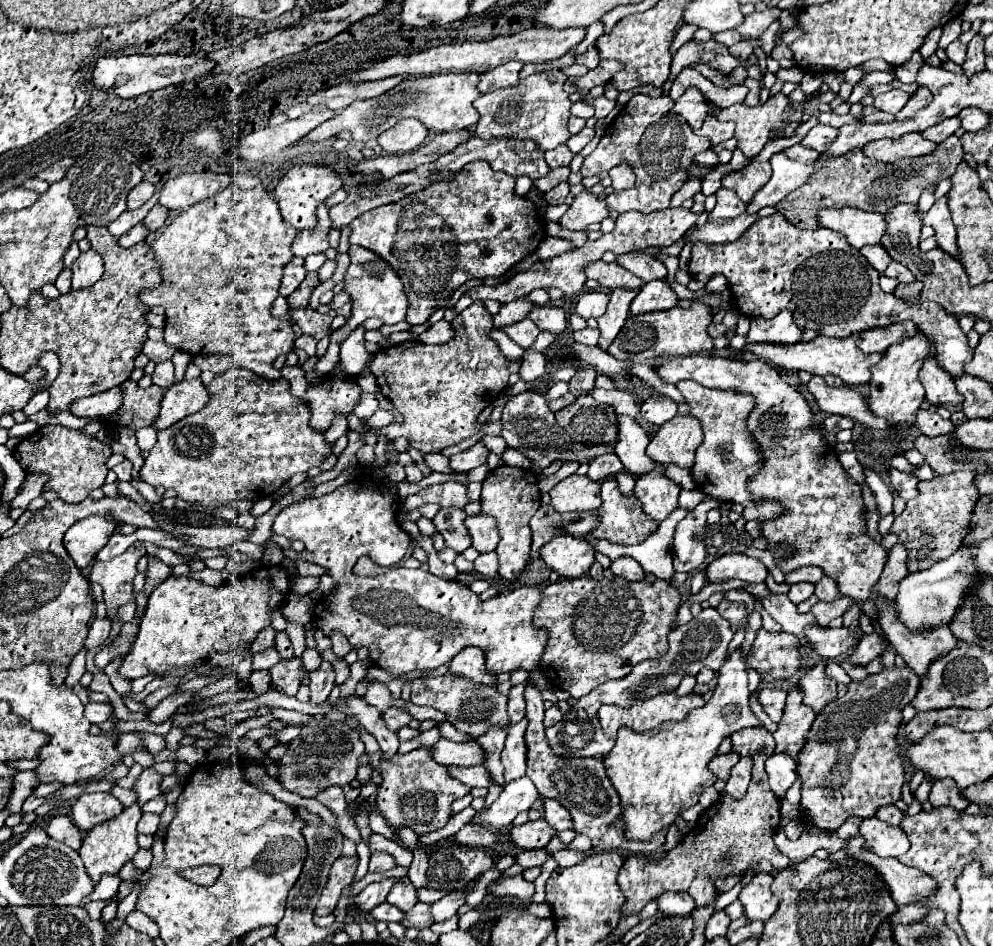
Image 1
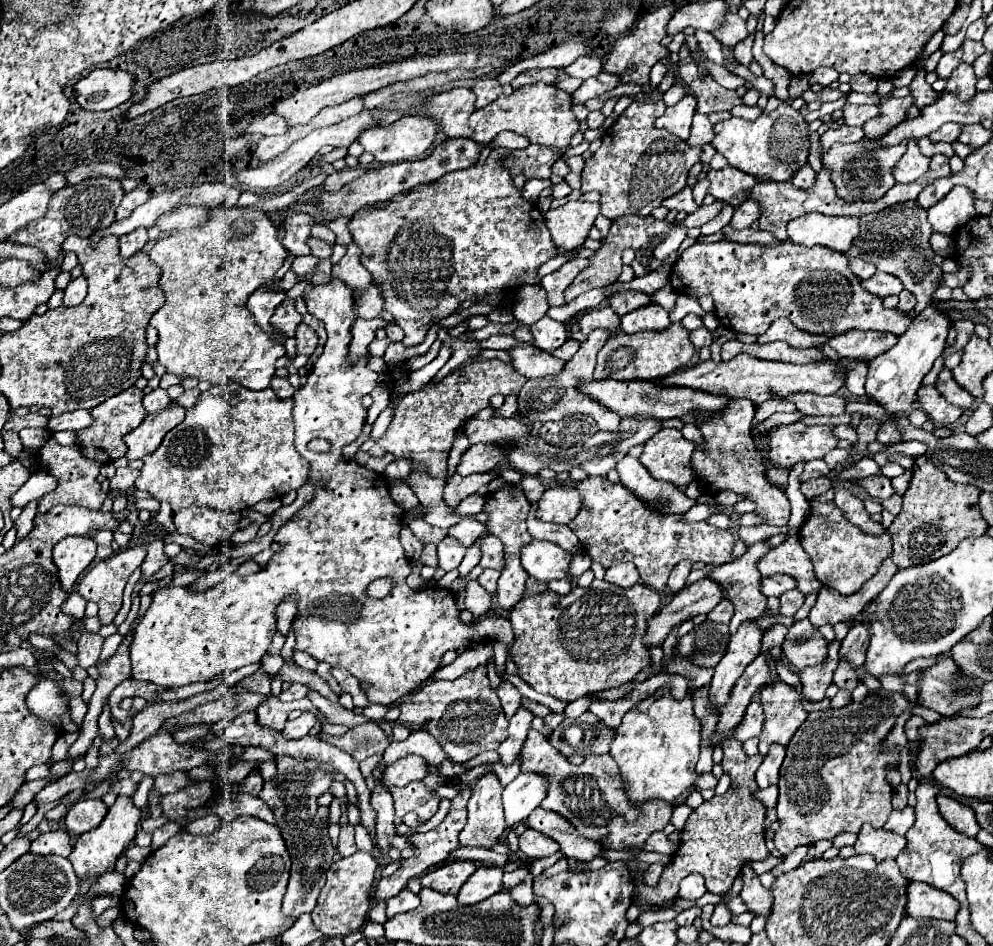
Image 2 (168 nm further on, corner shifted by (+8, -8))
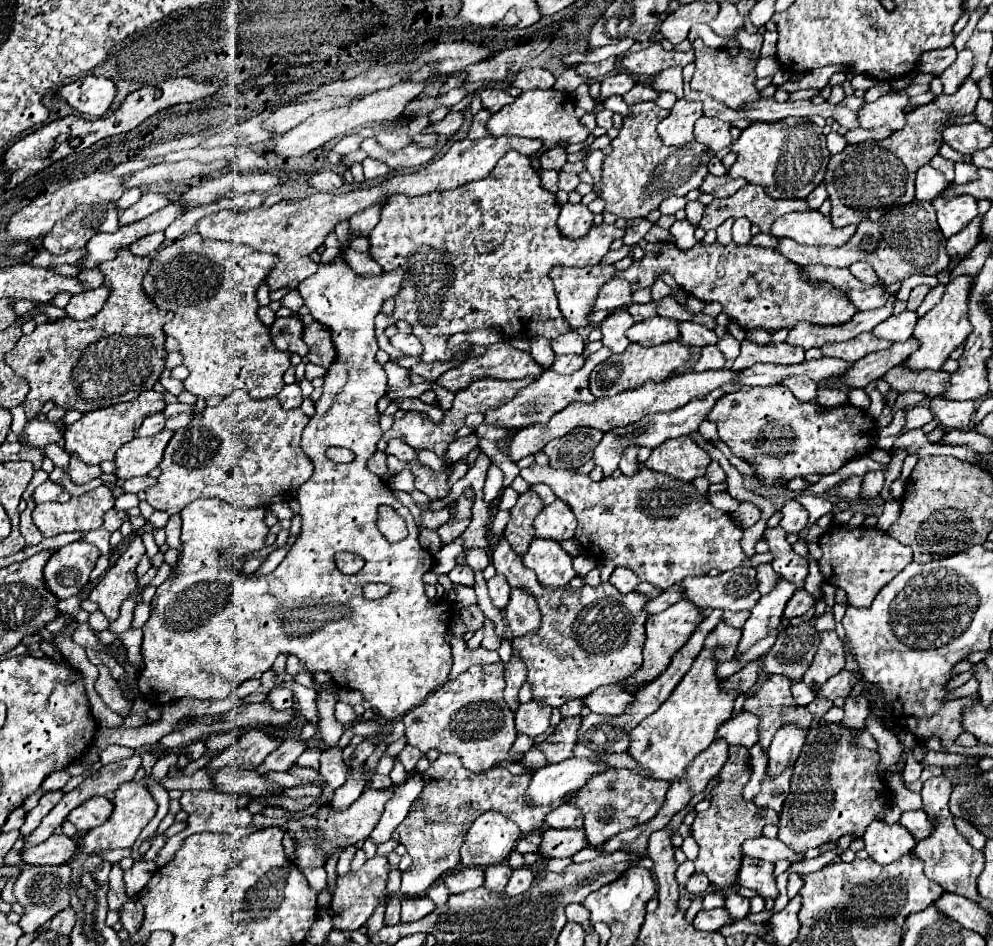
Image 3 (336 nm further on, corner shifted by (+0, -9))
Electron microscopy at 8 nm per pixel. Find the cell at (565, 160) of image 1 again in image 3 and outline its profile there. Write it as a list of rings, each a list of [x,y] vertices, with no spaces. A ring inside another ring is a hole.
[[[560,172],[560,180],[558,180],[558,188],[560,188],[560,190],[572,192],[578,184],[580,184],[578,174],[574,174],[574,172]]]

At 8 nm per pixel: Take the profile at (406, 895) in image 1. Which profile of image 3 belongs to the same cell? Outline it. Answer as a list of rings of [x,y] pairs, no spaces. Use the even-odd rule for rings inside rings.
[[[428,896],[418,898],[402,898],[402,920],[412,922],[420,920],[422,916],[430,914],[434,910],[434,902]]]

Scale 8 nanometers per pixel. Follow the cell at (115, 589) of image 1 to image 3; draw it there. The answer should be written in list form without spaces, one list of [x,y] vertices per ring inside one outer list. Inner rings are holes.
[[[134,536],[132,544],[120,556],[120,560],[110,570],[106,570],[102,580],[92,588],[88,598],[92,602],[100,604],[100,610],[104,612],[104,616],[110,622],[114,622],[118,618],[122,602],[126,598],[130,598],[130,594],[138,588],[136,566],[144,554],[146,554],[146,548],[142,544],[142,538]]]

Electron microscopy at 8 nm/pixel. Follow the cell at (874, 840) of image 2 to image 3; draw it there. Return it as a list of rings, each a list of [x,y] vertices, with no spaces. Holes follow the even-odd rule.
[[[872,822],[862,836],[866,842],[866,852],[878,864],[888,864],[904,854],[910,854],[916,846],[914,836],[900,824]]]

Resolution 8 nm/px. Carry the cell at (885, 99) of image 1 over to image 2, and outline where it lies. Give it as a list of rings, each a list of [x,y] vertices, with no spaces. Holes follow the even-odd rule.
[[[844,105],[842,117],[846,125],[864,125],[868,119],[876,117],[876,105]]]

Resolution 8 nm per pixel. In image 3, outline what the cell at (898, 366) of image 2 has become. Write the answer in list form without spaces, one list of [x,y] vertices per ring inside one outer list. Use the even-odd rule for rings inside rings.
[[[960,276],[960,278],[952,280],[946,286],[944,298],[930,312],[926,312],[918,320],[912,338],[916,338],[920,346],[918,346],[916,352],[912,352],[904,360],[906,368],[912,368],[912,370],[924,370],[924,368],[940,370],[942,364],[954,352],[954,348],[958,348],[968,338],[968,334],[972,332],[972,326],[968,322],[968,292],[970,292],[970,288],[972,288],[972,278],[968,278],[968,276]]]

